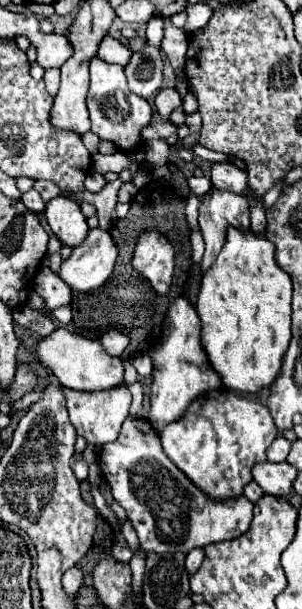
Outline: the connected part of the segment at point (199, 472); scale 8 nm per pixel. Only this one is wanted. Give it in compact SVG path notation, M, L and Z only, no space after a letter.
M213 389L205 395L199 395L189 409L175 419L175 423L167 423L161 431L161 445L167 457L199 487L203 493L207 493L213 499L231 499L239 497L243 493L243 487L253 479L251 477L251 467L255 463L263 463L267 459L265 451L273 443L273 439L279 435L275 429L269 409L257 401L243 399L231 391L223 389Z

